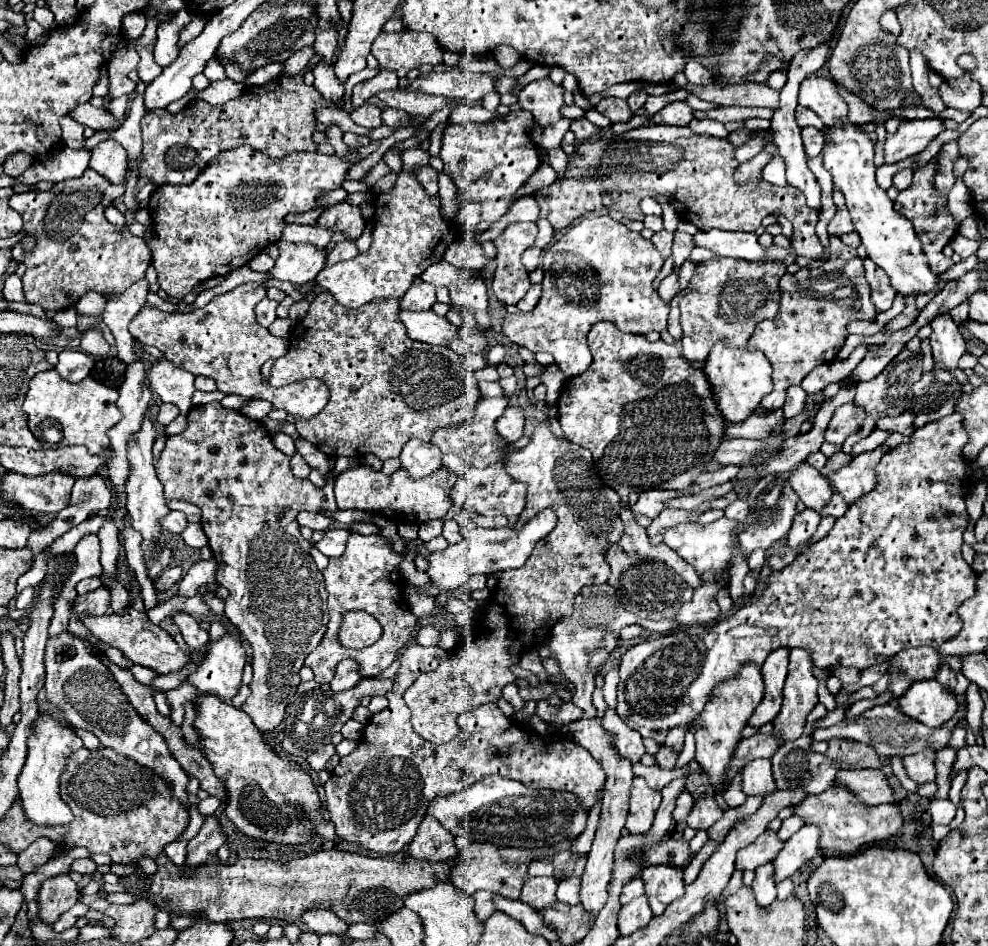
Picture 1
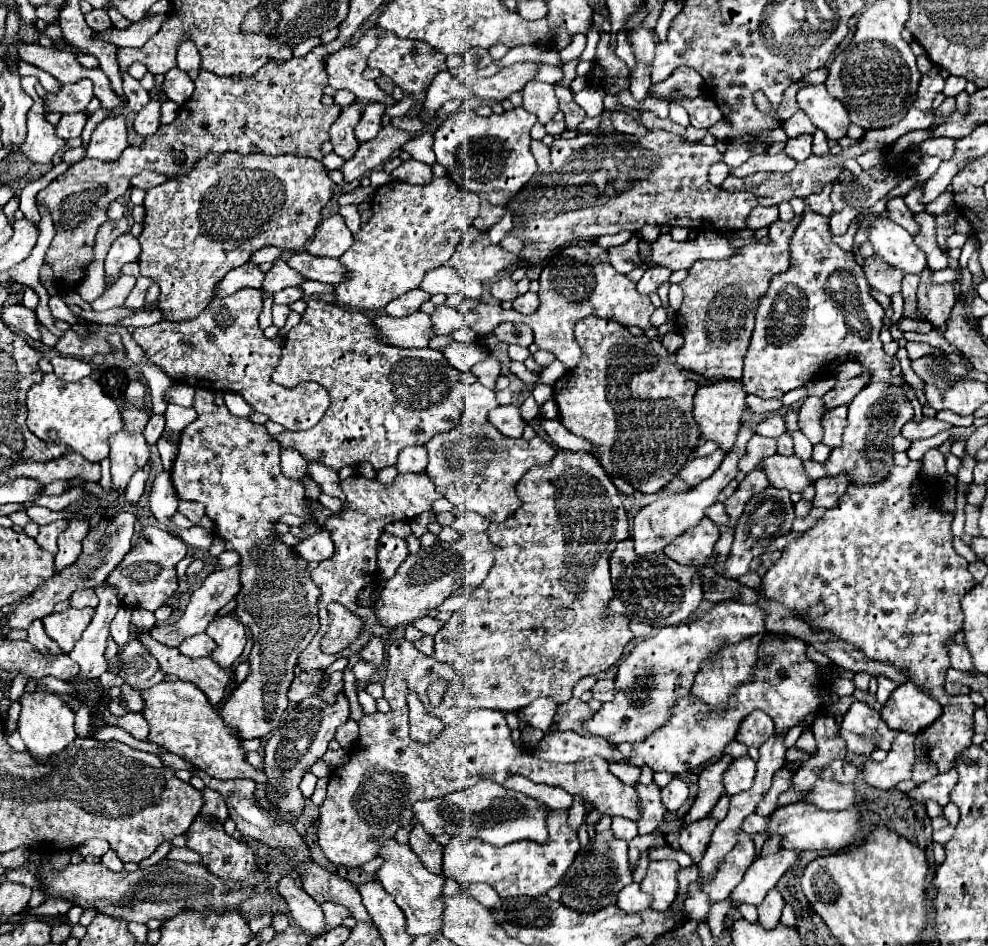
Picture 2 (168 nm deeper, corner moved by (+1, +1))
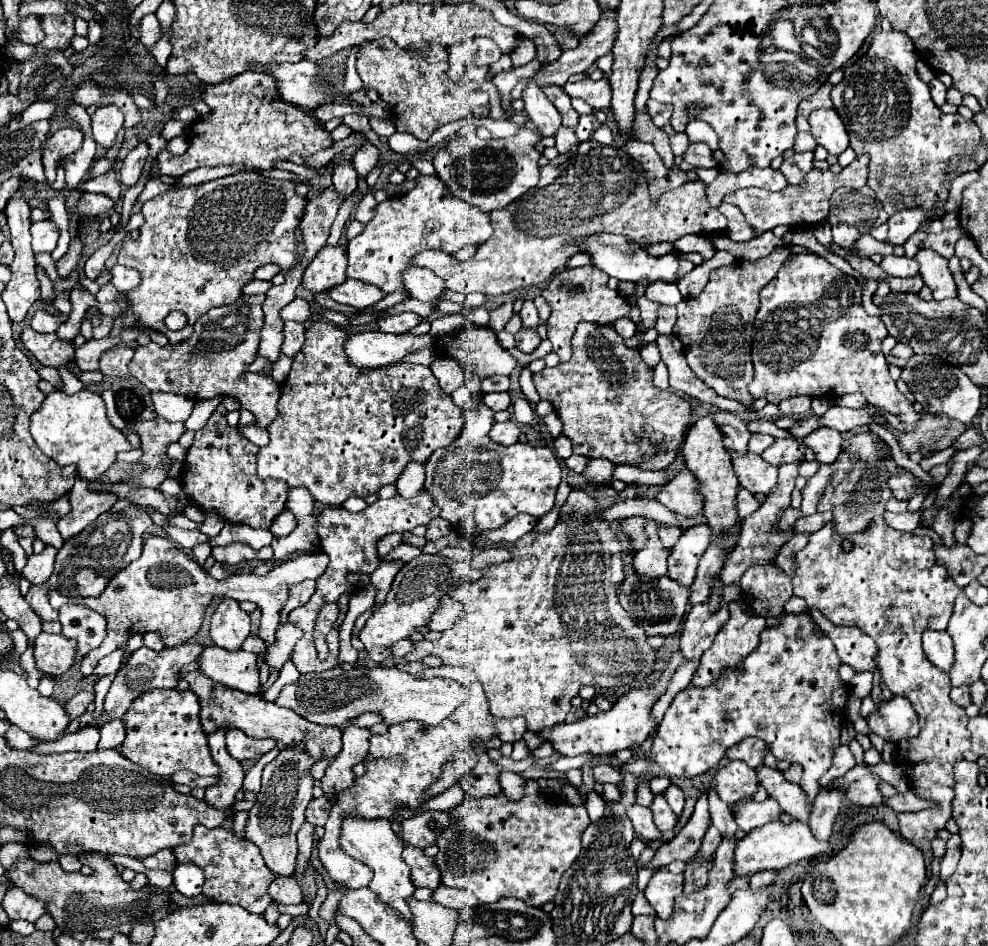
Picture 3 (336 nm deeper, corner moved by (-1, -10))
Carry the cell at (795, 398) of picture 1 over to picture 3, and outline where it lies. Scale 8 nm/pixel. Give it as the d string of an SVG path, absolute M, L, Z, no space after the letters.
M754 433L754 435L750 437L750 443L748 443L748 451L750 451L750 453L762 453L762 451L764 451L764 449L768 449L772 443L774 443L774 437L772 437L772 435Z

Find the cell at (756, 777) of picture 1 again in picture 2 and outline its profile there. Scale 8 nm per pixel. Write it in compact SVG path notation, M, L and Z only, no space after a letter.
M740 756L732 760L732 764L724 772L724 792L728 796L738 794L742 790L748 790L754 782L754 772L756 772L756 762L750 756Z

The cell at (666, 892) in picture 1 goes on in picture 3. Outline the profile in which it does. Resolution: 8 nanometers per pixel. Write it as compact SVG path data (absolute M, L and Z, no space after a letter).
M658 869L652 875L648 887L644 889L644 895L660 919L670 919L674 899L682 895L682 883L682 875L674 875L668 869Z

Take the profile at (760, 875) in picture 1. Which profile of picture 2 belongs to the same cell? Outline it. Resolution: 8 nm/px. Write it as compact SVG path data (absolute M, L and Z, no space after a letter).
M770 892L764 902L758 906L758 920L766 930L772 930L778 926L780 916L782 916L782 908L784 908L784 900L780 896L780 892Z

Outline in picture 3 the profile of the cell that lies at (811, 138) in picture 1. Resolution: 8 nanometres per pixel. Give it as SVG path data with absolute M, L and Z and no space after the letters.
M794 153L794 157L790 159L784 159L780 171L786 175L786 181L796 185L800 183L806 173L812 169L812 161L814 161L814 153Z

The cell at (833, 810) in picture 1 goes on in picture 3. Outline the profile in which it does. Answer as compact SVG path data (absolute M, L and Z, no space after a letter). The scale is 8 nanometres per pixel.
M780 821L768 823L768 825L762 825L762 827L750 831L744 839L738 841L736 853L734 853L736 875L754 875L762 869L784 869L802 859L826 853L828 847L830 847L830 841L816 839L806 823L800 823L800 821L792 821L788 825L784 825Z

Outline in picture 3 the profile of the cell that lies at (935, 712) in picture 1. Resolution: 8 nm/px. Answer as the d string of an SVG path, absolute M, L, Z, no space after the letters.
M892 697L890 701L884 701L878 711L868 715L866 721L872 733L894 743L912 739L920 733L918 713L914 713L914 707L906 701L906 697Z

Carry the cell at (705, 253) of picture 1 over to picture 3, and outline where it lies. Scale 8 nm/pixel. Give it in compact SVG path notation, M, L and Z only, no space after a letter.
M656 281L654 285L648 285L646 287L646 297L650 301L658 301L662 305L676 305L682 301L682 295L676 287L676 283L662 283L662 281Z

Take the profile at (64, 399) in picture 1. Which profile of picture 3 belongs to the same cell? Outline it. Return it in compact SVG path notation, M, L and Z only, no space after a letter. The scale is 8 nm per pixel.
M60 389L52 391L30 419L30 435L40 451L54 459L58 465L74 463L78 467L78 475L88 481L98 479L116 461L118 451L132 449L126 435L108 421L102 397L86 389L74 395L66 395Z

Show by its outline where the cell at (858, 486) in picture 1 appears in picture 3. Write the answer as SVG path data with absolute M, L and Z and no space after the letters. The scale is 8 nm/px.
M824 511L824 513L814 513L814 515L810 515L810 517L800 517L800 519L796 521L794 529L796 529L798 533L814 533L814 531L818 531L820 527L824 527L828 521L830 521L830 513L828 513L828 511Z

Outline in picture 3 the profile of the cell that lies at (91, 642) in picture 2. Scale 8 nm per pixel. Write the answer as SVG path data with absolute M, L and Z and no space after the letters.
M80 691L66 703L66 713L70 715L70 719L74 719L82 715L92 701L94 701L94 691Z

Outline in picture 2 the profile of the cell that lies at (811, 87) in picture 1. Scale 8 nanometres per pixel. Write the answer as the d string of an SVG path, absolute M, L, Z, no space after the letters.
M824 84L808 86L798 92L798 104L808 114L812 124L820 128L830 140L840 140L846 136L850 118L842 102L836 102Z

